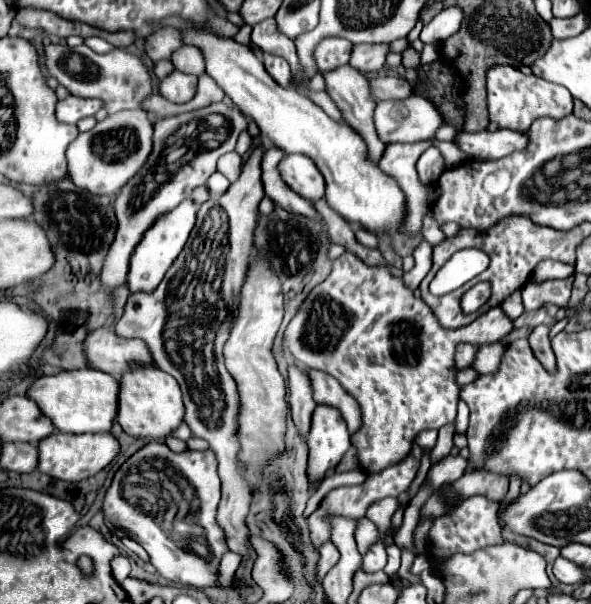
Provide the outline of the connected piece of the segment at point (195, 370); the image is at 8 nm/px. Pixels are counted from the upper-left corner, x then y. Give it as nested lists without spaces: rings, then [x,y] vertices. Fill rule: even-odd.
[[[256,145],[248,159],[242,165],[242,173],[238,181],[234,181],[226,193],[208,199],[198,211],[198,223],[194,231],[190,233],[190,239],[182,253],[176,257],[160,285],[152,293],[132,293],[126,301],[124,315],[116,323],[116,333],[126,339],[142,339],[148,343],[156,365],[172,375],[184,395],[184,405],[186,405],[186,419],[188,427],[192,429],[194,437],[200,437],[210,443],[210,449],[218,457],[218,471],[220,471],[220,481],[222,481],[222,501],[218,505],[218,523],[222,523],[226,531],[226,541],[230,551],[238,553],[240,557],[246,555],[248,551],[248,527],[246,527],[246,515],[250,509],[250,487],[246,483],[246,477],[242,475],[242,467],[238,461],[240,455],[240,439],[238,439],[238,415],[240,415],[240,395],[236,389],[236,381],[226,369],[224,363],[224,343],[230,337],[230,327],[238,311],[240,303],[240,289],[242,283],[246,281],[246,271],[250,267],[250,257],[252,257],[252,233],[256,227],[256,215],[258,215],[258,203],[264,197],[264,185],[260,179],[262,173],[262,155],[266,151],[266,145]],[[196,261],[194,265],[206,265],[206,269],[198,269],[198,273],[192,273],[188,277],[188,265]]]

